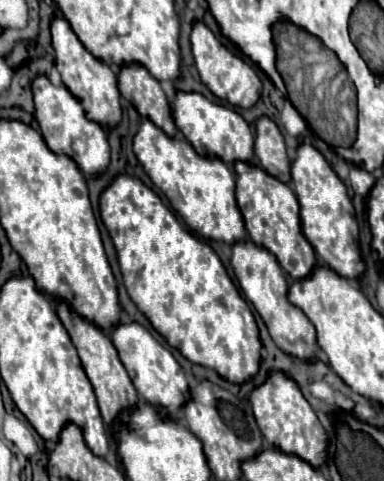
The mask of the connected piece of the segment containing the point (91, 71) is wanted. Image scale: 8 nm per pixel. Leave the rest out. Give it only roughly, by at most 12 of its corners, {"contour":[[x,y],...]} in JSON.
{"contour":[[51,19],[55,67],[85,113],[107,127],[121,119],[115,73]]}

